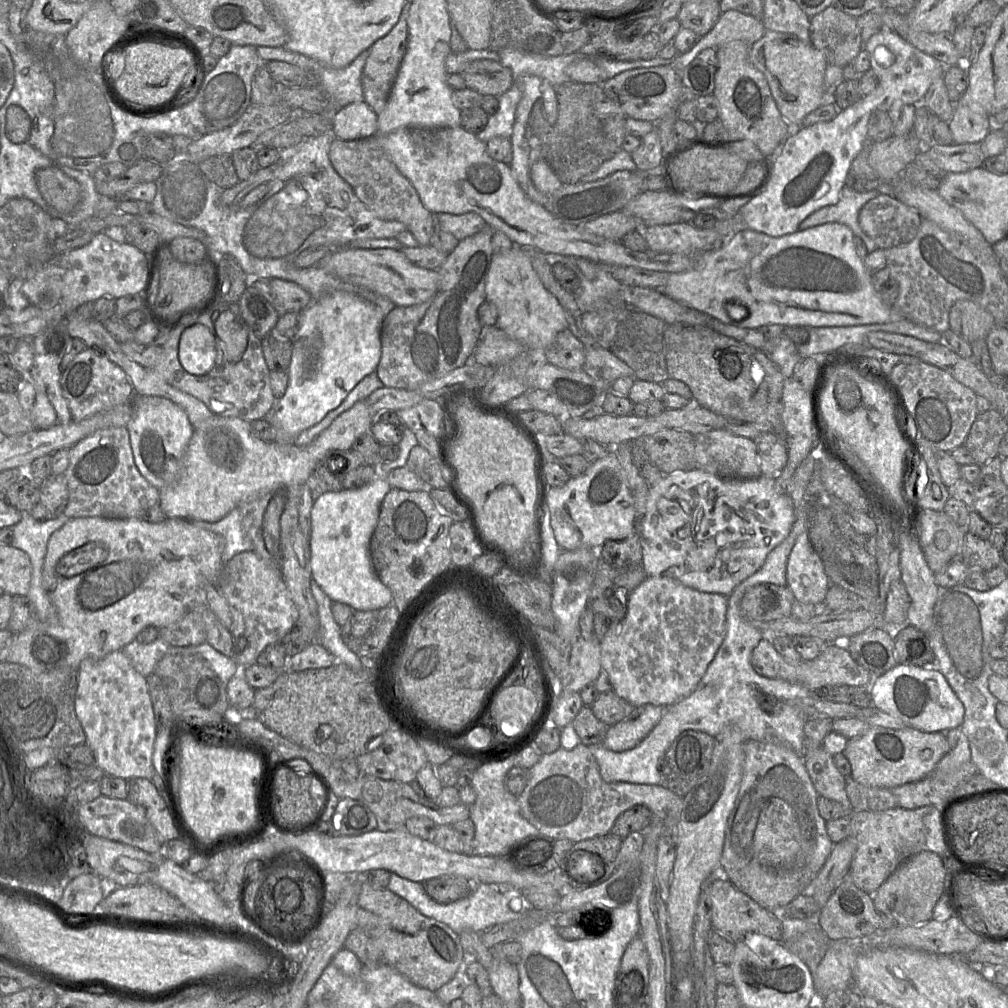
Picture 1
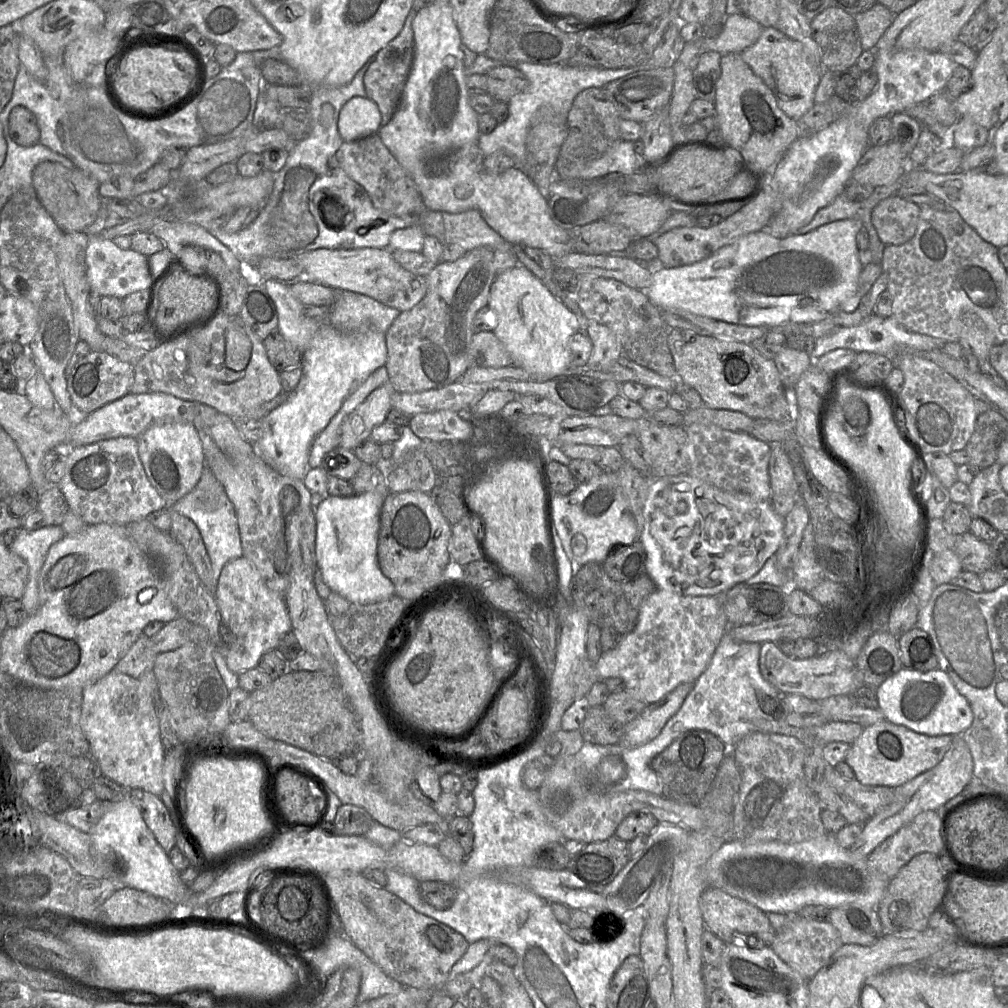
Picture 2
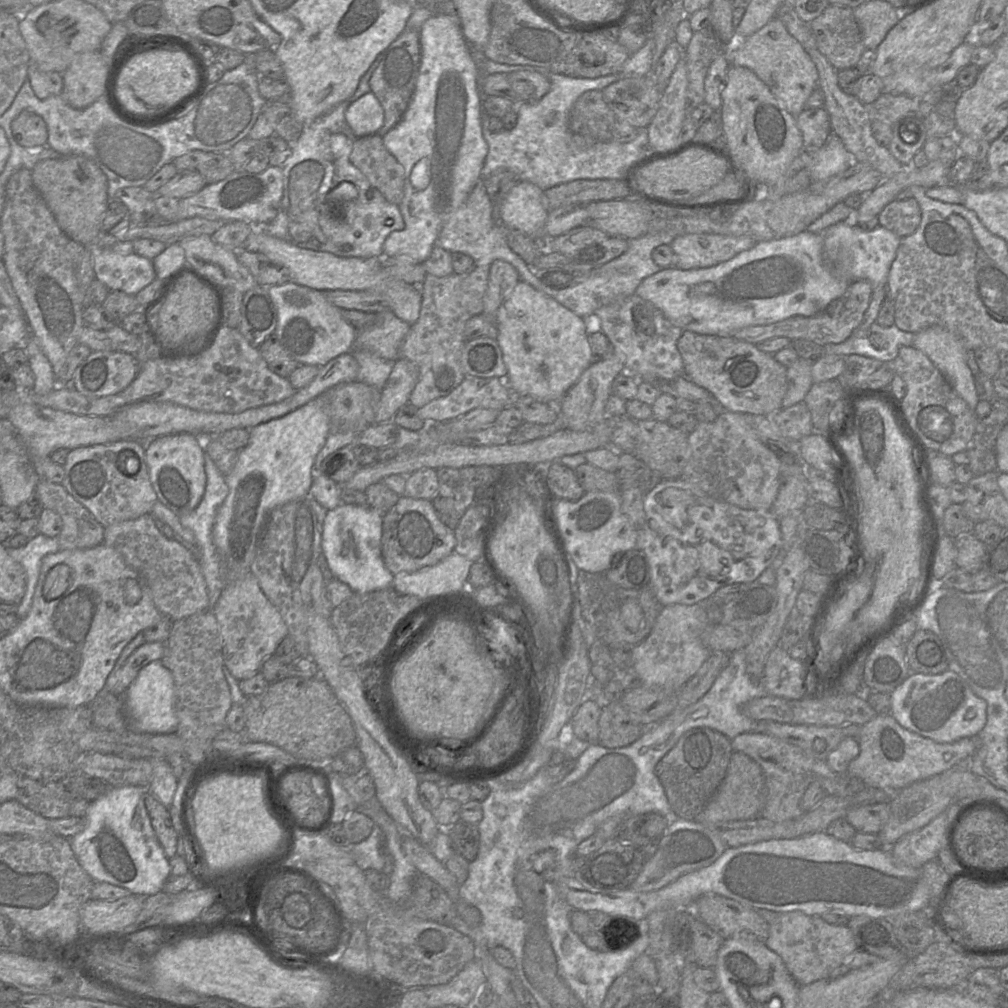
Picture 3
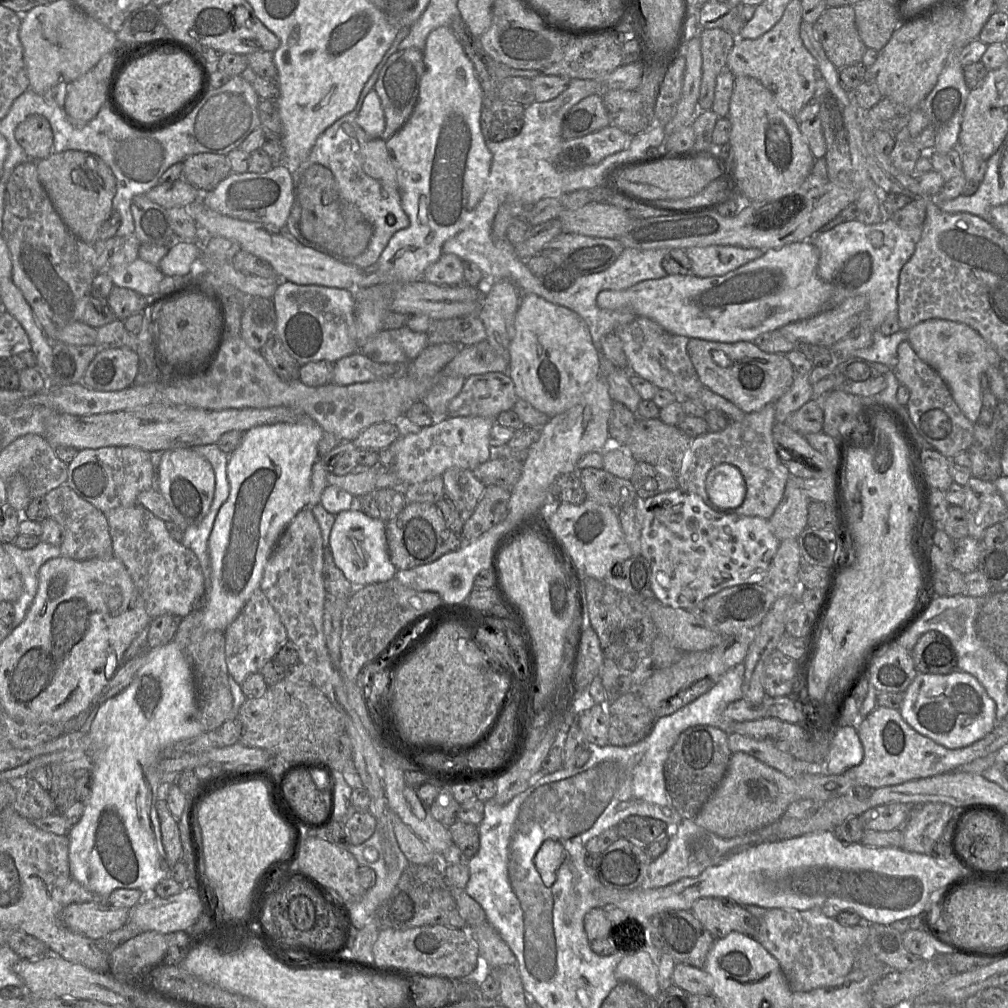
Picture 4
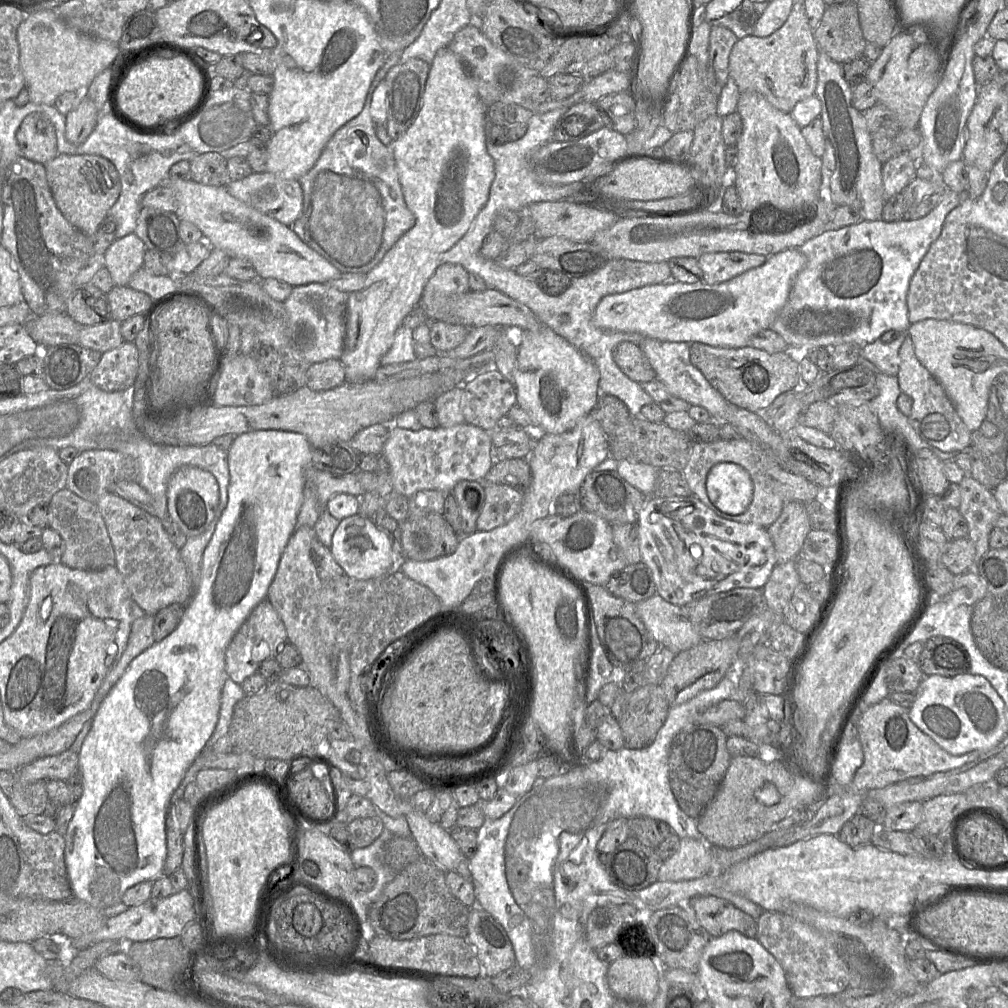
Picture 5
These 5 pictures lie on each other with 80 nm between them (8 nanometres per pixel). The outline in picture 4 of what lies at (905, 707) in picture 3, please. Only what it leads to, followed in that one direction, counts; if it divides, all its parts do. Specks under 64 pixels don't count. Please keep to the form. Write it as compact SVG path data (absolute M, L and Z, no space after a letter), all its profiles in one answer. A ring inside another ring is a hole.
M963 671L946 675L917 674L904 692L899 712L919 734L949 749L969 746L996 726L995 702L973 675Z

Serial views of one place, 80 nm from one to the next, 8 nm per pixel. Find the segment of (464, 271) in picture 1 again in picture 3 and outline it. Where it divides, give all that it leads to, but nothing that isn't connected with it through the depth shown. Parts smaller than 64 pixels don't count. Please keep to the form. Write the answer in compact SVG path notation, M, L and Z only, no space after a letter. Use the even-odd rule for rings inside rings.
M476 265L470 272L454 272L445 277L427 274L419 285L422 297L419 318L411 325L400 349L400 358L416 363L419 368L409 404L420 408L448 395L464 380L461 367L464 327L467 320L483 312L488 269L488 266Z

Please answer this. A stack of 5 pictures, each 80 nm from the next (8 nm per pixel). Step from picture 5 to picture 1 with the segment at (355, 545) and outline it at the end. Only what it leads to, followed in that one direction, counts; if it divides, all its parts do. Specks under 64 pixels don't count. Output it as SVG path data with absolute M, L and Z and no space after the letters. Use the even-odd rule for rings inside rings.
M376 474L369 484L361 488L321 494L313 502L311 508L309 538L311 578L331 601L346 604L354 611L381 609L392 603L391 592L377 577L370 556L370 540L377 526L380 506L390 489L387 477L380 477Z

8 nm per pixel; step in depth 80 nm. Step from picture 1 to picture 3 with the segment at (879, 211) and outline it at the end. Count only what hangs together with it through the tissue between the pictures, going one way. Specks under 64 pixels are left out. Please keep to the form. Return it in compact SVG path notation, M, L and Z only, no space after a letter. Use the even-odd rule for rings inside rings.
M915 198L888 203L878 215L879 225L901 239L911 235L921 221L921 209Z

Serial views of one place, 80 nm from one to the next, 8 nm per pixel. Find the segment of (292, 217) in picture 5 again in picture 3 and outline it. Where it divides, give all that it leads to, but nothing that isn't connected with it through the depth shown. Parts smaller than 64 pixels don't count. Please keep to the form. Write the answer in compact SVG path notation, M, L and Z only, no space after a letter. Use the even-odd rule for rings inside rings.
M269 166L260 173L236 169L225 179L206 184L194 195L179 199L177 219L201 216L223 221L244 221L249 224L269 223L277 215L283 196L282 167Z

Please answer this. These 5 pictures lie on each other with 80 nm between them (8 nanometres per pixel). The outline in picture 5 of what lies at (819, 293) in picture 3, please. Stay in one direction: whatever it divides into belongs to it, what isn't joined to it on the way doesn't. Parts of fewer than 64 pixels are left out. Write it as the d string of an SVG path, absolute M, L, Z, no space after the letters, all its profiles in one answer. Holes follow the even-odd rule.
M790 248L768 256L763 265L726 282L681 283L672 279L609 294L598 303L593 321L601 329L639 333L660 341L744 347L754 335L770 329L805 264L806 257L799 248Z

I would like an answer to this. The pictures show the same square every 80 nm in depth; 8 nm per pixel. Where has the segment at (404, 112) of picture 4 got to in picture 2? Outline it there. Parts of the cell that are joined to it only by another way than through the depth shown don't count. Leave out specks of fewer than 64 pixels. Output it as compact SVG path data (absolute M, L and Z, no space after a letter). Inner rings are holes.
M411 7L400 33L385 47L377 52L363 77L366 97L371 99L378 106L380 111L381 126L390 121L397 109L405 83L411 70L414 58L414 35L412 30L412 21L416 13L416 10L413 10L413 7Z

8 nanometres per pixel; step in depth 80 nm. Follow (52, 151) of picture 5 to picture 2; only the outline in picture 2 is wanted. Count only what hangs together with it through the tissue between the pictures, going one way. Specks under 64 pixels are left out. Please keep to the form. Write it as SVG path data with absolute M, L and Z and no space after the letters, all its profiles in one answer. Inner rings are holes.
M15 106L9 115L9 135L23 147L38 144L40 129L36 116L24 106Z

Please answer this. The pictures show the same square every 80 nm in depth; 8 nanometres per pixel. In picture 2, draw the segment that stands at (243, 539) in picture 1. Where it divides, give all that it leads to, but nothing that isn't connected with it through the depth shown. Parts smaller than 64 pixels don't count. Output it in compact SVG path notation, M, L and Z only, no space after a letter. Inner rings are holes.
M229 500L214 511L197 509L177 513L190 519L199 530L217 585L223 567L243 555L236 510Z

